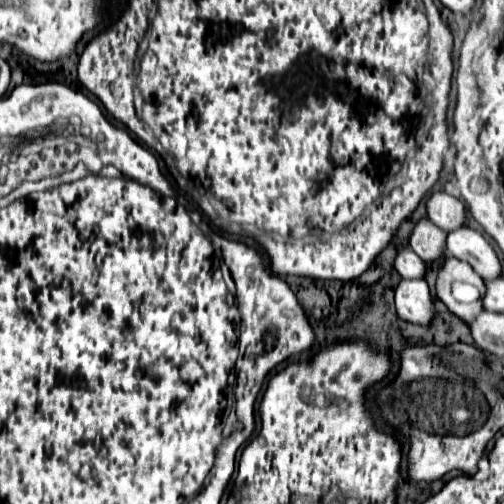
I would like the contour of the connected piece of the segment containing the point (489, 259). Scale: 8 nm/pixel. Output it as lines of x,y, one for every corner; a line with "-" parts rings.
467,226
447,234
447,254
471,264
483,280
491,280
501,274
501,264
489,242
477,230

